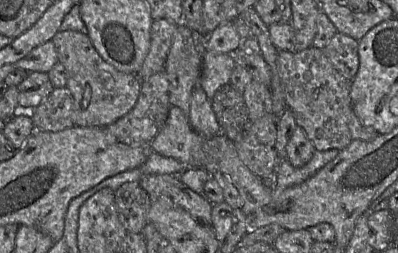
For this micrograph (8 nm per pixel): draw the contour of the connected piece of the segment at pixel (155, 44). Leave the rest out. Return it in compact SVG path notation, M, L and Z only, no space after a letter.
M154 19L151 26L150 50L140 71L136 74L140 80L145 80L164 70L176 28L177 22Z

